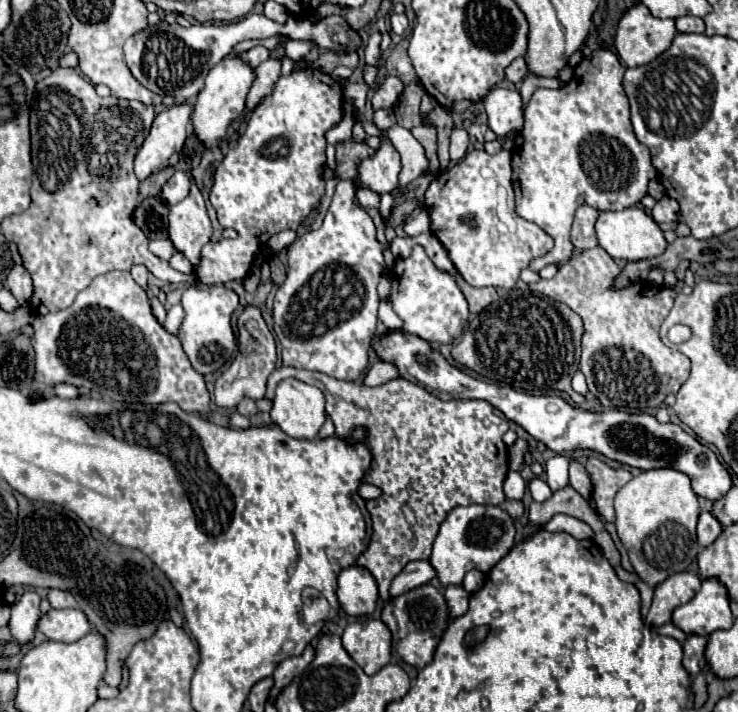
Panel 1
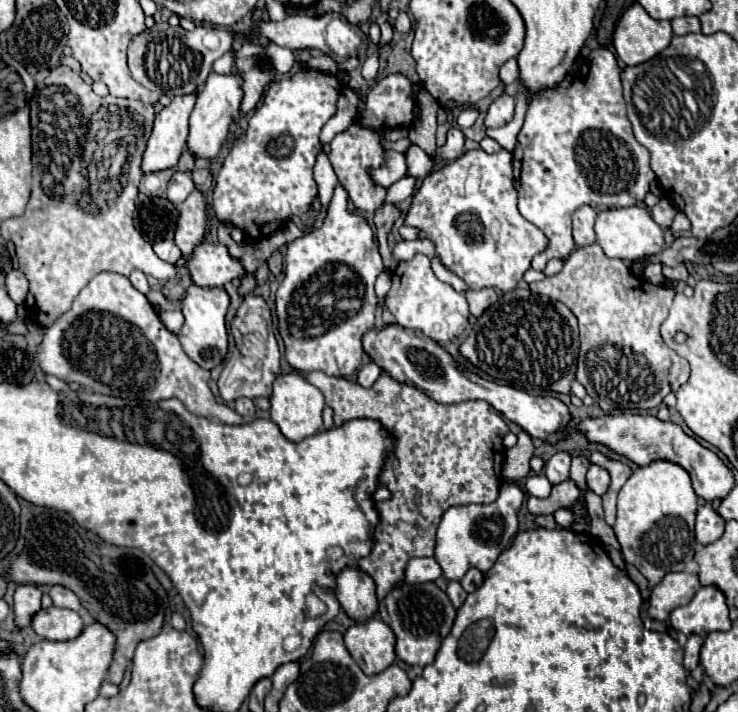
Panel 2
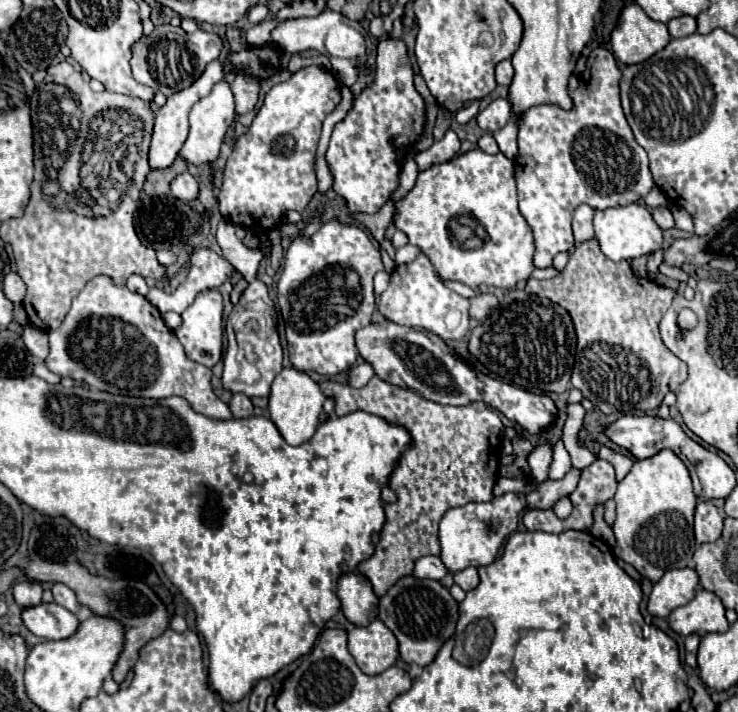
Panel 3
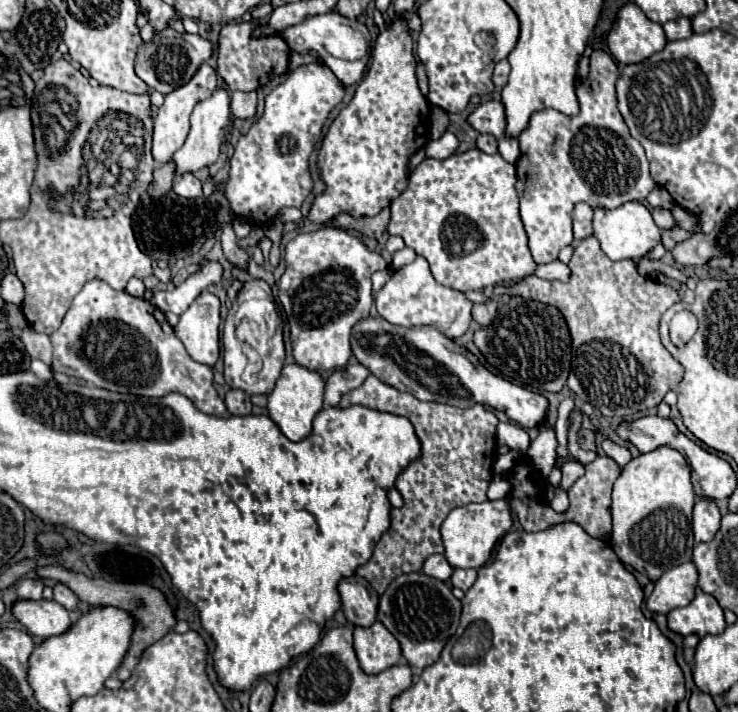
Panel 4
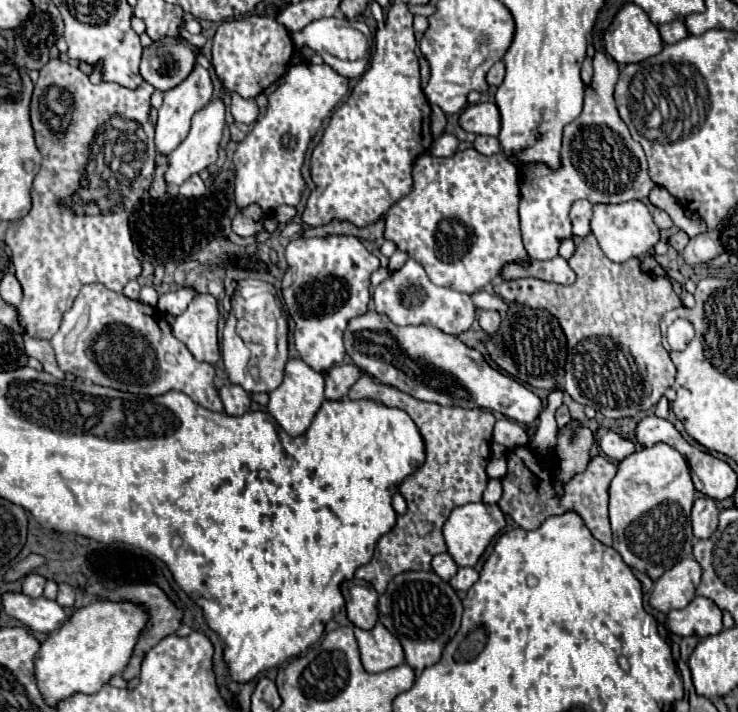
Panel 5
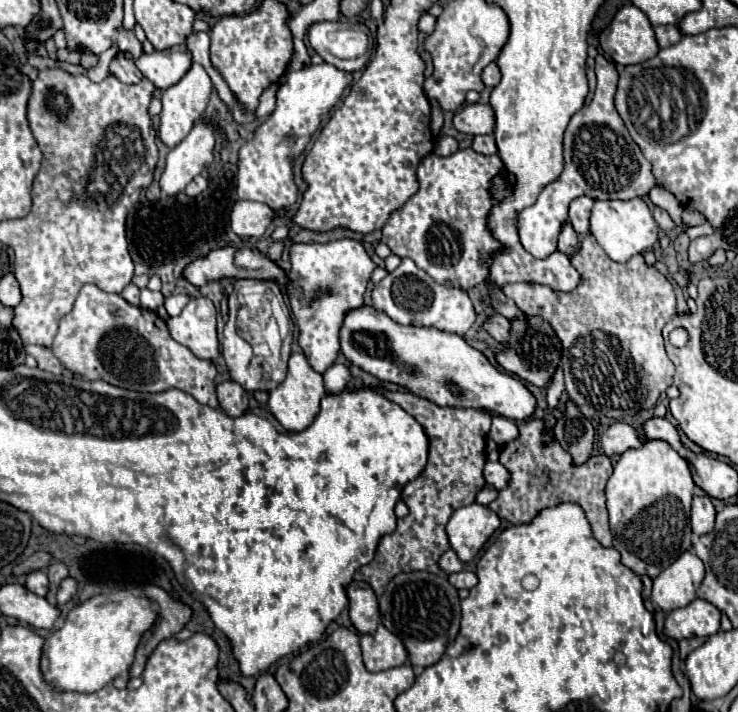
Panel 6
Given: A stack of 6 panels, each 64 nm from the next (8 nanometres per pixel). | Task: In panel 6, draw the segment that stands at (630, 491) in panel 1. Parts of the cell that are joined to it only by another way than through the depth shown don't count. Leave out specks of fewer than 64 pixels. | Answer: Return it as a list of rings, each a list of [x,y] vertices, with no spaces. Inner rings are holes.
[[[644,440],[640,448],[630,448],[620,456],[606,484],[606,500],[610,512],[610,528],[614,532],[614,548],[620,552],[624,566],[628,566],[638,576],[648,574],[650,578],[656,578],[680,554],[692,548],[690,528],[692,490],[694,480],[688,462],[664,440]]]

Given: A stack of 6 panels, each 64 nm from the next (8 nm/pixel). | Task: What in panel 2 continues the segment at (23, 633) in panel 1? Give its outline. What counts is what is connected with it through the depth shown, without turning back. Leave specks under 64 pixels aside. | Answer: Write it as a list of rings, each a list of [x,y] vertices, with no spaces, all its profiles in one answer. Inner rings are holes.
[[[20,584],[14,592],[14,614],[16,614],[16,626],[24,628],[30,624],[32,614],[40,610],[40,598],[42,592],[36,584]]]

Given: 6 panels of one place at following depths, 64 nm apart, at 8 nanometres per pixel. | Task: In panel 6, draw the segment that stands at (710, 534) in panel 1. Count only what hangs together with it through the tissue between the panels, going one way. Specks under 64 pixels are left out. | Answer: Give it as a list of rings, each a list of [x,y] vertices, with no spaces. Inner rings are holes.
[[[694,496],[692,516],[690,516],[694,534],[706,534],[708,530],[712,530],[714,516],[716,516],[716,512],[714,512],[710,496]]]

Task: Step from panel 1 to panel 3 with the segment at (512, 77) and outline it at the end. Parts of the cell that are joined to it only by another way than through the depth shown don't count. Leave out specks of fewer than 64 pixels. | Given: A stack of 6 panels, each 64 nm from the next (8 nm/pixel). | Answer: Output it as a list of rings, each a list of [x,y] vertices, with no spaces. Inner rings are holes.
[[[502,60],[502,62],[496,66],[496,82],[508,86],[510,80],[512,80],[512,64],[510,64],[510,60]]]

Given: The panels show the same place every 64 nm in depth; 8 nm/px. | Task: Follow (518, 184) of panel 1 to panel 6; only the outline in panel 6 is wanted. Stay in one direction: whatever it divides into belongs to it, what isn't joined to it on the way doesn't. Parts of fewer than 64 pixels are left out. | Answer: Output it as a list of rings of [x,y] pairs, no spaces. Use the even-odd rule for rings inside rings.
[[[596,56],[598,86],[590,106],[576,112],[564,134],[564,172],[552,184],[548,184],[538,200],[524,208],[518,218],[520,242],[534,258],[546,258],[556,250],[562,224],[568,220],[568,204],[578,196],[590,196],[600,200],[630,200],[646,196],[656,184],[652,164],[642,156],[638,144],[628,134],[622,118],[614,108],[614,94],[618,86],[618,72],[614,62],[604,56]]]

